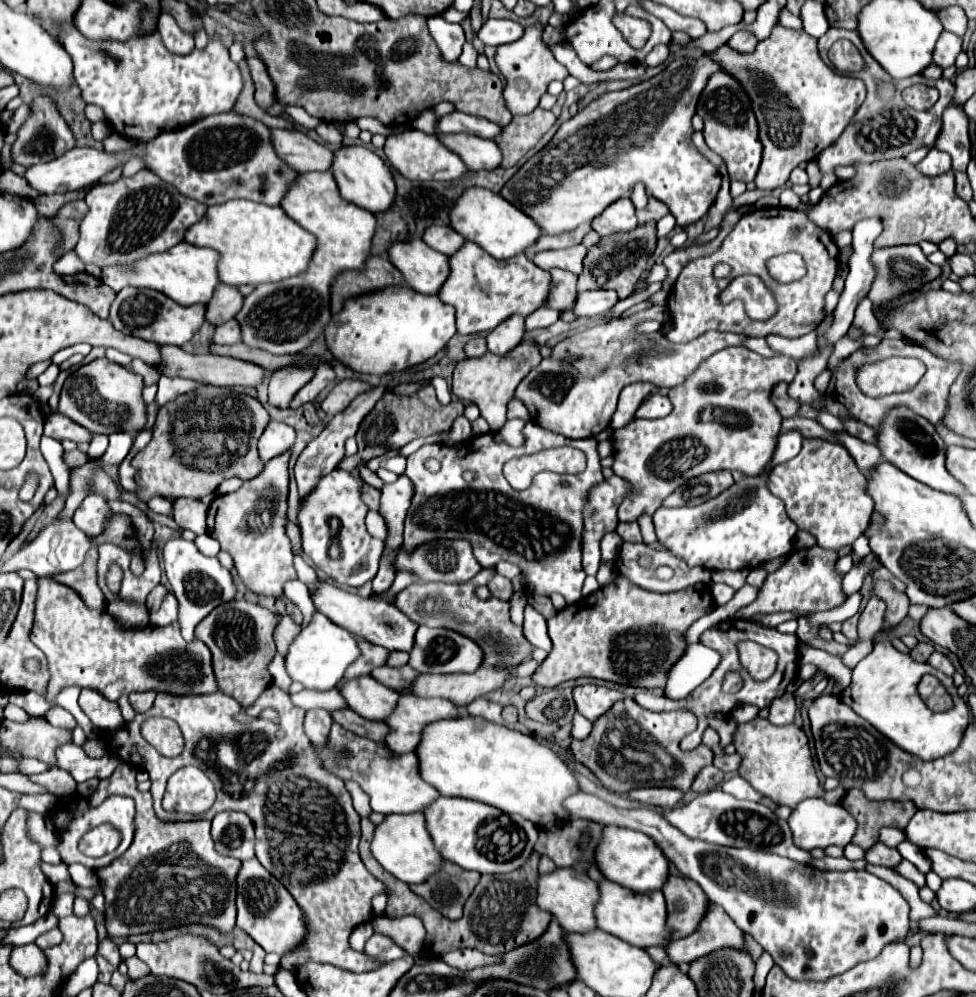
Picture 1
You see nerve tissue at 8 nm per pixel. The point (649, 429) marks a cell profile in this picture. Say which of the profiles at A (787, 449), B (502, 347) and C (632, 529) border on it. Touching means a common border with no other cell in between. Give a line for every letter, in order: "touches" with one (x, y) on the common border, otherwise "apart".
A: touches (776, 447)
B: apart
C: touches (627, 521)

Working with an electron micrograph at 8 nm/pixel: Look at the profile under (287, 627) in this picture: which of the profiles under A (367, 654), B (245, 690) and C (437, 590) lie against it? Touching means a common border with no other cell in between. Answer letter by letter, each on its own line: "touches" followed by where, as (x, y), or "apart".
A: apart
B: touches (274, 631)
C: apart

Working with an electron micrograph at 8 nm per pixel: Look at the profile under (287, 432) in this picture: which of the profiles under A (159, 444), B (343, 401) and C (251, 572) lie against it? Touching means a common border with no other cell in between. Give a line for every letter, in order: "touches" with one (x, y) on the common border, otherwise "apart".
A: touches (258, 442)
B: apart
C: touches (275, 457)

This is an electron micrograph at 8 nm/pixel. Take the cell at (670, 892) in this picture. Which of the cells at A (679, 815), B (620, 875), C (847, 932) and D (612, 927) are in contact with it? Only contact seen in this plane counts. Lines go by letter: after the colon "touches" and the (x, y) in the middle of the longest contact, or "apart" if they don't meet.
A: apart
B: touches (665, 883)
C: touches (698, 885)
D: touches (666, 915)

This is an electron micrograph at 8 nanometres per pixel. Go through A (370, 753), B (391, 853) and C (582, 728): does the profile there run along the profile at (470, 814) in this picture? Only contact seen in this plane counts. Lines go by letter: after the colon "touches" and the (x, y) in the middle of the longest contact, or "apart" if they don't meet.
A: touches (432, 804)
B: touches (432, 838)
C: apart

